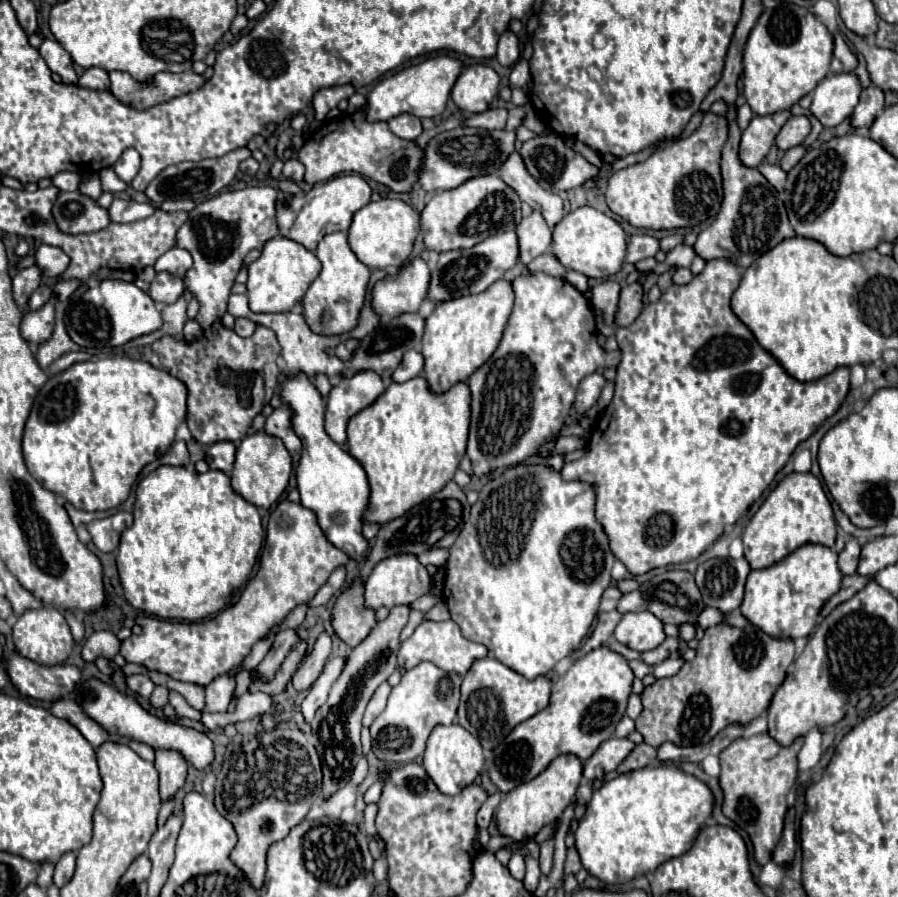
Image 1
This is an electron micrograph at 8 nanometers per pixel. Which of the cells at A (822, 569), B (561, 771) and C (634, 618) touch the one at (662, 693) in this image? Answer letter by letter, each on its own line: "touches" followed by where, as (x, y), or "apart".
A: touches (771, 635)
B: apart
C: apart

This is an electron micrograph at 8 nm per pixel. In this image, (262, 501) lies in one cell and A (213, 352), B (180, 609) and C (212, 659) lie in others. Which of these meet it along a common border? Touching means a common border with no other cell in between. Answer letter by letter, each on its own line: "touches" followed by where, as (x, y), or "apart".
A: touches (244, 437)
B: touches (242, 496)
C: touches (276, 504)

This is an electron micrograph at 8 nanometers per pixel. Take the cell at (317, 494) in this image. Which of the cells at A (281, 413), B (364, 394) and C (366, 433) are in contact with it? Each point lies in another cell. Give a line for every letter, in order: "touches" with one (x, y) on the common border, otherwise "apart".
A: touches (292, 426)
B: touches (324, 426)
C: touches (366, 478)

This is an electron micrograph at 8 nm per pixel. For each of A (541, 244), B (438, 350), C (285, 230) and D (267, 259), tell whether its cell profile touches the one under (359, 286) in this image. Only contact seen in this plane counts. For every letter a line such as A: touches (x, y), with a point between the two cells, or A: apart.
A: apart
B: apart
C: touches (329, 233)
D: touches (320, 270)

